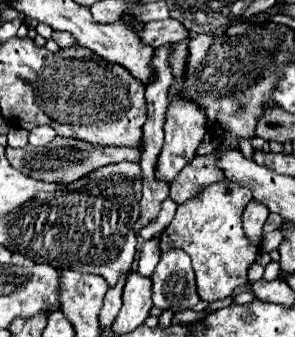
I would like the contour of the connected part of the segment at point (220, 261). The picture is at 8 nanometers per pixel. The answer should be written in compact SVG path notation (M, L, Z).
M214 182L204 186L196 198L178 204L174 220L160 236L160 250L184 248L184 252L188 252L196 272L198 294L210 296L210 302L222 300L230 296L234 288L246 284L248 268L256 262L260 252L260 246L252 244L242 228L242 212L250 200L250 190L234 182Z

